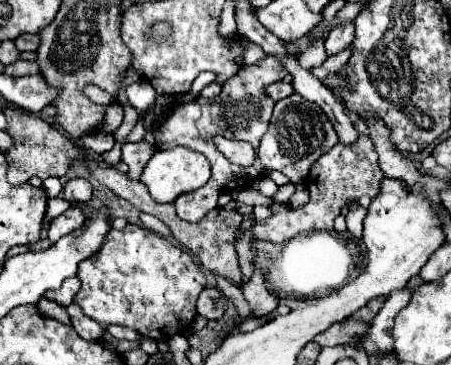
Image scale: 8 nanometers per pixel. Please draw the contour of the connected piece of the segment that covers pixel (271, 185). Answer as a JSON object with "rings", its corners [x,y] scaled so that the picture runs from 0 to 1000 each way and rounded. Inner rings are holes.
{"rings":[[[596,485],[565,493],[559,512],[592,540],[603,540],[616,523],[616,510]]]}

